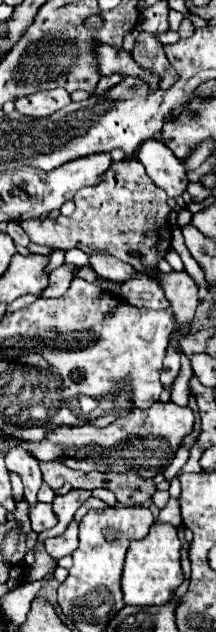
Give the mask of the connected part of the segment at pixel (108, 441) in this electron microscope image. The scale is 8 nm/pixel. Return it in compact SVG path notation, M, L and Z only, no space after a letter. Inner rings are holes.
M155 402L147 410L133 408L127 416L115 420L105 428L95 426L61 426L55 428L43 444L29 444L21 442L25 450L29 450L37 460L59 460L73 470L83 472L103 472L115 470L117 474L125 474L127 470L135 470L141 478L151 480L153 476L161 474L171 460L175 458L177 448L185 434L191 432L195 416L191 408L181 408L173 402Z

